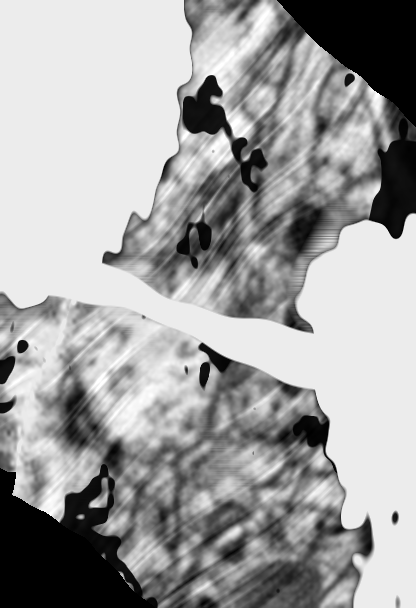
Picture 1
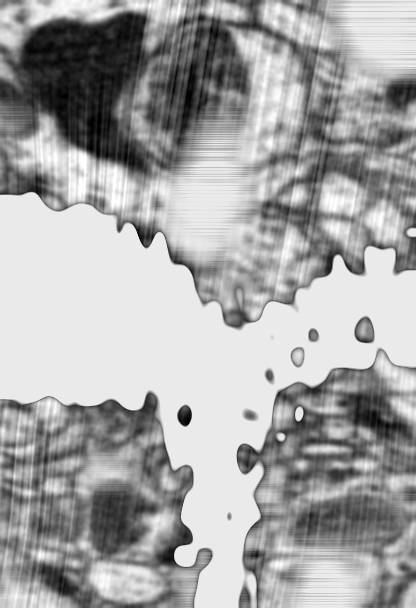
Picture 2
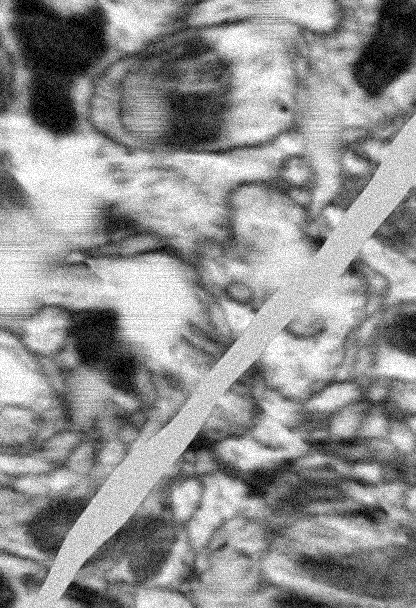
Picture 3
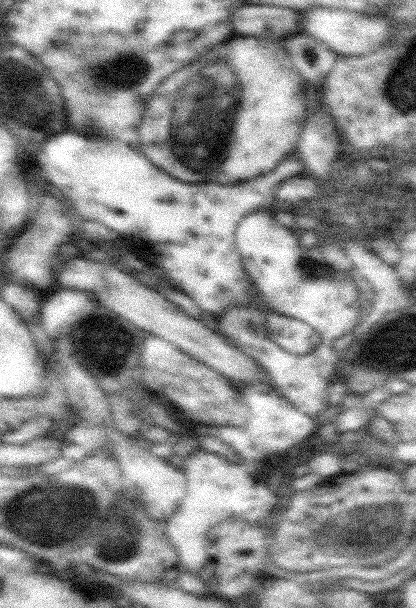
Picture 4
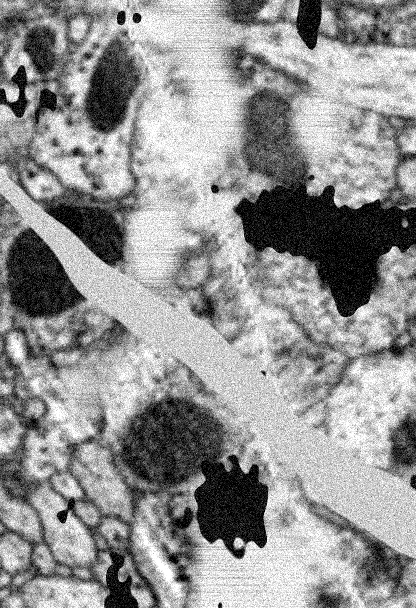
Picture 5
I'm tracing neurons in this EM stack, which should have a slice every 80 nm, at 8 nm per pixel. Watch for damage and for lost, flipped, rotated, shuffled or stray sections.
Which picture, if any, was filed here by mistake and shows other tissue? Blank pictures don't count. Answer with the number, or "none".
5

